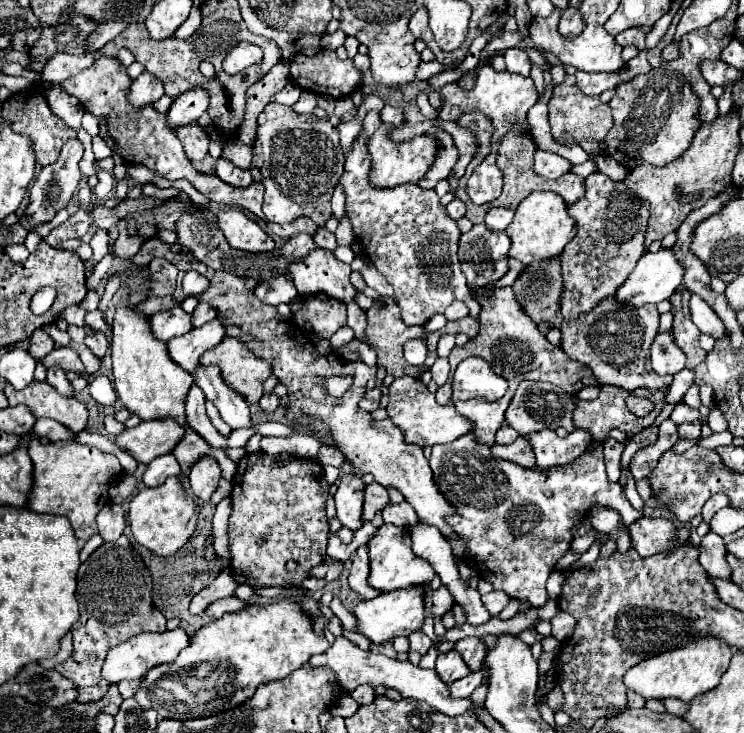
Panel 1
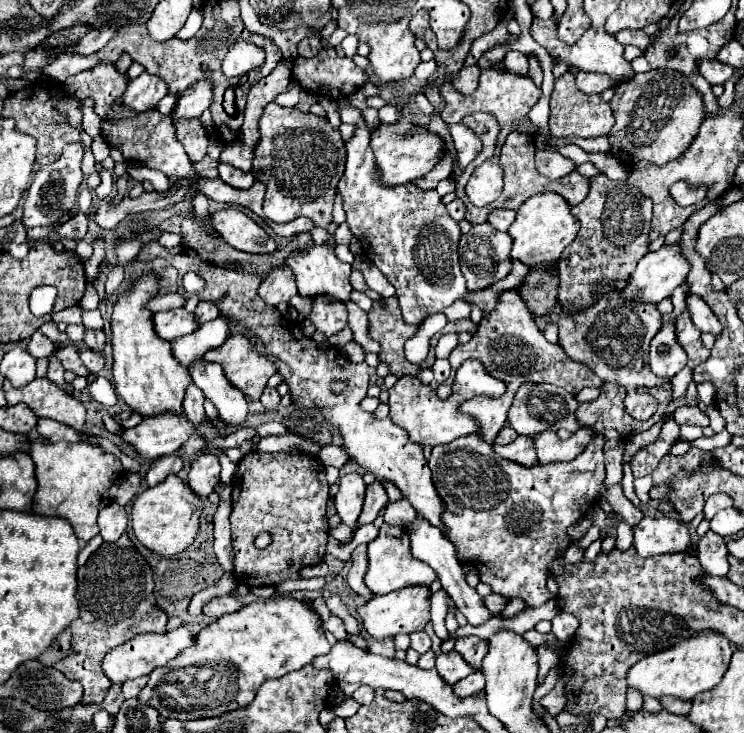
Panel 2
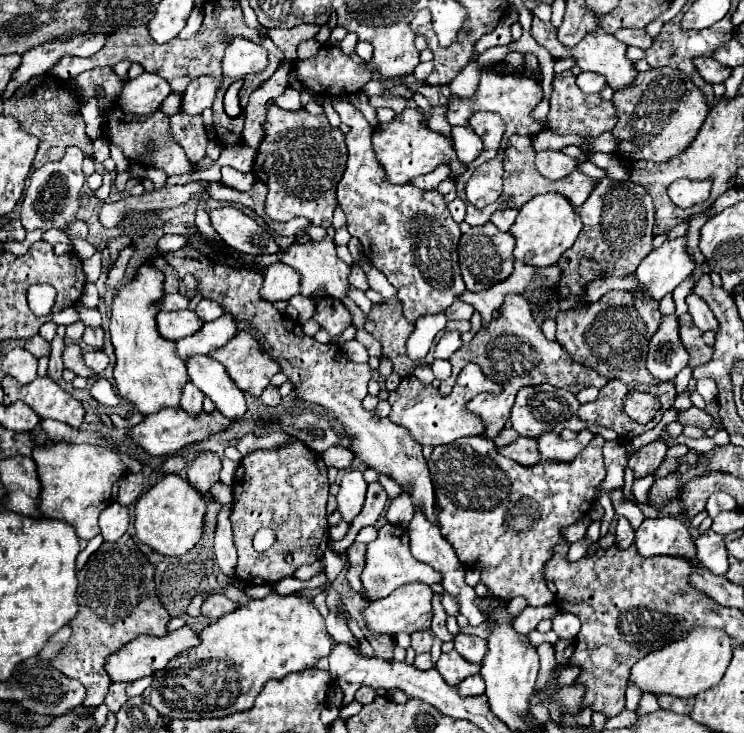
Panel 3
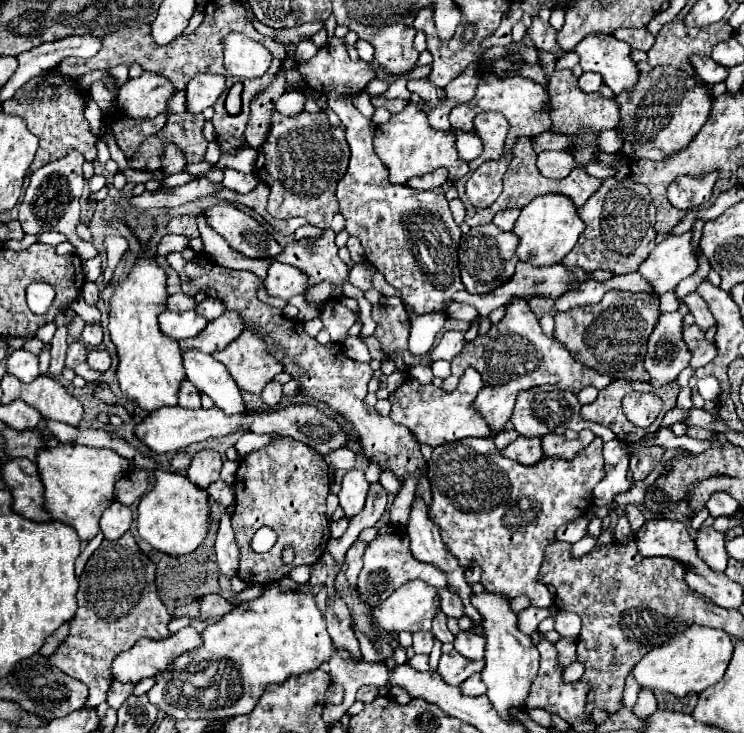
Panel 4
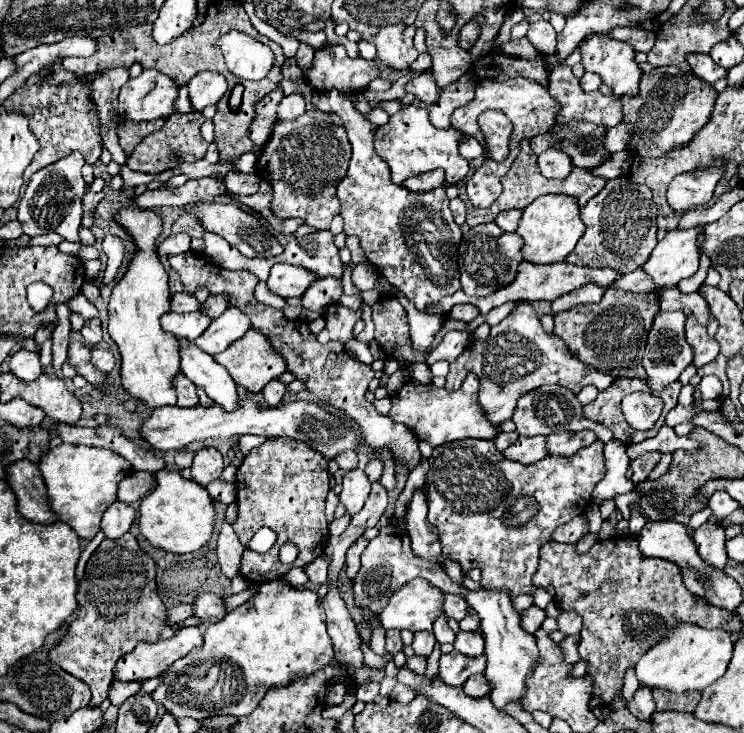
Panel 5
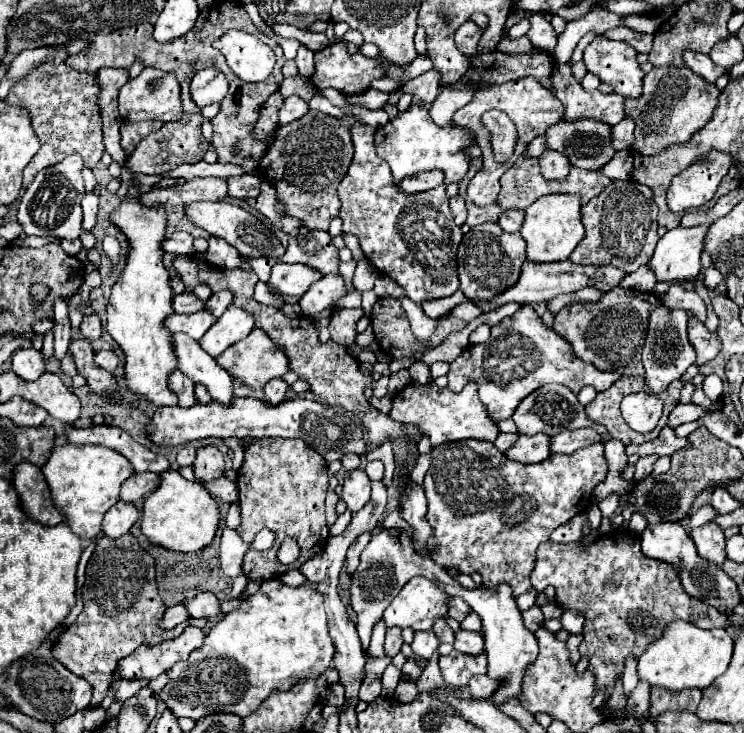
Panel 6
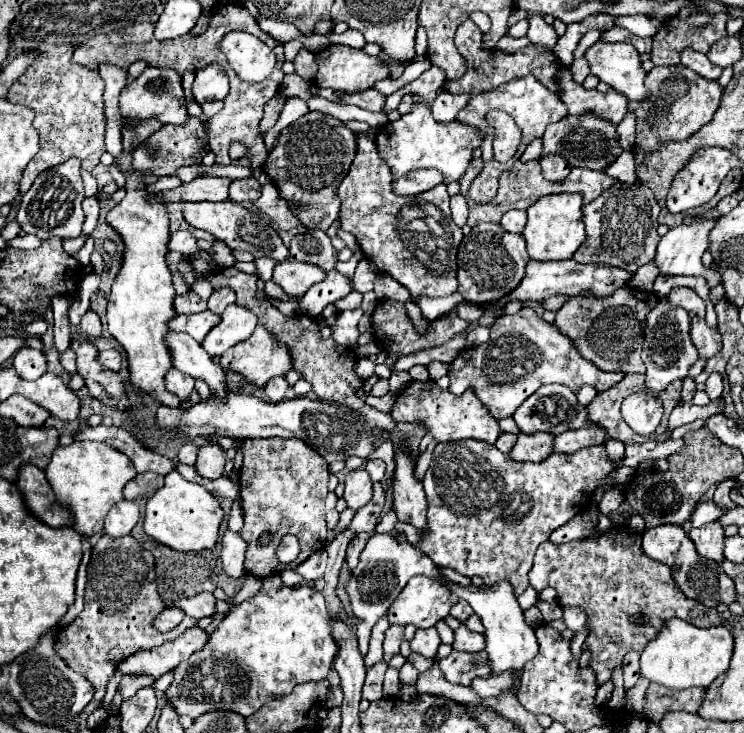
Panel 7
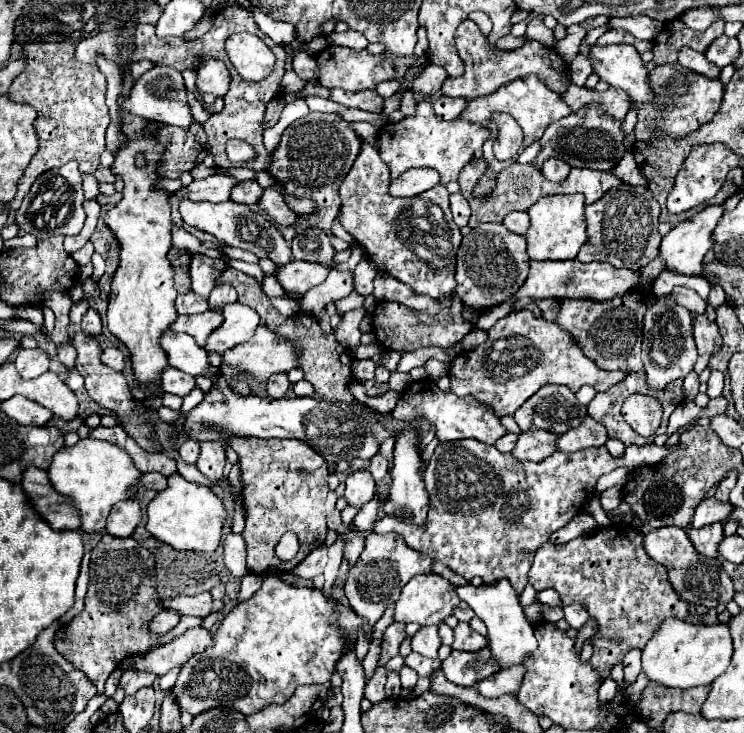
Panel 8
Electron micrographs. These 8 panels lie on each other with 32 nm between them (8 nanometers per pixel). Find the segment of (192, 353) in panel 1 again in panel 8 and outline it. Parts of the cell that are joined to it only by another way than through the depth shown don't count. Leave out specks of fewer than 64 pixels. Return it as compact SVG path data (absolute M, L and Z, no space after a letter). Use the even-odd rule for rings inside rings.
M238 302L226 304L222 316L224 316L224 322L220 324L220 328L216 328L216 332L212 332L212 336L208 336L204 346L210 354L212 352L224 354L228 348L234 348L236 344L246 342L254 334L260 322L258 314L252 308Z

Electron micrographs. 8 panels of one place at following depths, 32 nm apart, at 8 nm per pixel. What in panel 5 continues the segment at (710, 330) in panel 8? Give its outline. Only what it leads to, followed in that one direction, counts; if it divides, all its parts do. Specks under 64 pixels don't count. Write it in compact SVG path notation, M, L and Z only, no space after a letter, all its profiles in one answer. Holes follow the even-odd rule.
M692 315L686 318L685 336L688 338L688 344L692 346L692 352L694 352L692 366L700 368L718 356L718 352L720 352L718 342L714 338L708 338L706 328L700 326Z

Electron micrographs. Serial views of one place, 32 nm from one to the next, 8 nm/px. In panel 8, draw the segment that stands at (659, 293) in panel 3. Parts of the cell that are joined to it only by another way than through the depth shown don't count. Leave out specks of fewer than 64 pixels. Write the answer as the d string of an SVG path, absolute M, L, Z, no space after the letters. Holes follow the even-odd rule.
M708 206L702 212L694 214L692 218L684 220L676 228L672 228L660 242L660 258L666 264L666 270L672 270L676 274L686 274L686 276L702 276L702 258L704 254L712 248L712 230L716 228L718 220L722 216L720 206Z

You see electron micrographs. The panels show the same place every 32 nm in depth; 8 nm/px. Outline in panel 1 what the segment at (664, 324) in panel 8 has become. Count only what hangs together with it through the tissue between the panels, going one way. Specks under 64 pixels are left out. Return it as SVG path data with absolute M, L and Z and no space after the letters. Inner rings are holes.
M664 332L658 334L654 344L652 344L652 368L658 374L678 374L684 368L684 352L680 352L680 348L676 348L676 344L672 342L672 334Z

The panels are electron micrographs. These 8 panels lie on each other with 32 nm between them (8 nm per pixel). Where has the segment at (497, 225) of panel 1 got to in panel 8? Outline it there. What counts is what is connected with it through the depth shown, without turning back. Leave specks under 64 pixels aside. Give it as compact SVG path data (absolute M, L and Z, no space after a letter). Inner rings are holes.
M510 212L508 216L504 216L502 224L510 230L510 232L516 232L516 234L524 234L526 228L528 228L528 214L526 212Z

